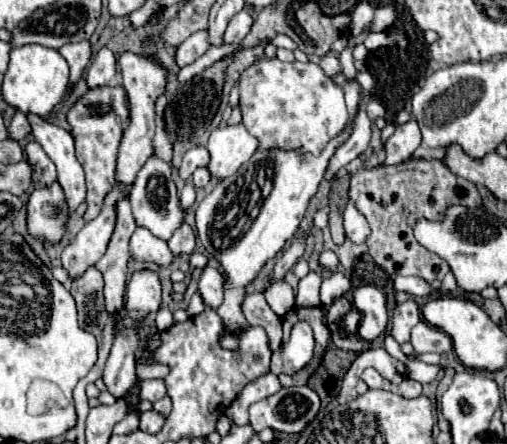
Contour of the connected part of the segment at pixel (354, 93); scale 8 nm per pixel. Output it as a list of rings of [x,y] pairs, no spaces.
[[[337,73],[335,77],[331,77],[331,81],[343,89],[351,115],[349,125],[337,137],[333,137],[319,155],[299,153],[295,149],[257,149],[253,157],[243,163],[235,175],[221,179],[197,207],[199,239],[207,251],[213,251],[213,257],[221,261],[227,273],[225,299],[217,307],[217,315],[225,323],[221,337],[221,347],[225,349],[235,349],[237,333],[249,325],[241,311],[245,285],[251,283],[259,269],[271,257],[275,257],[295,235],[309,205],[309,199],[317,193],[317,187],[323,181],[329,159],[333,157],[337,147],[345,143],[353,129],[351,125],[353,117],[357,115],[363,89],[357,79],[347,79],[345,73]]]

